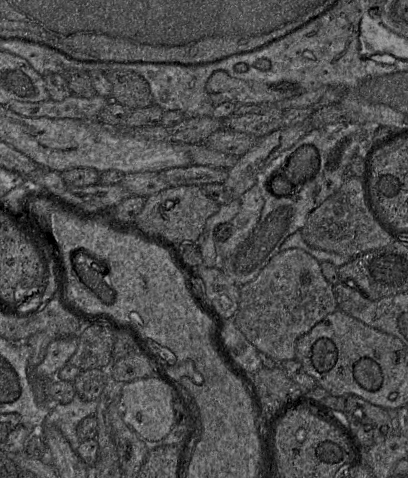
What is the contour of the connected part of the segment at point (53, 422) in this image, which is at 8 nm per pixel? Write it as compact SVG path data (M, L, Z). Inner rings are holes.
M76 393L70 403L54 403L45 418L44 426L57 427L68 440L70 446L77 452L81 442L77 427L79 423L88 416L95 416L99 400L85 401Z

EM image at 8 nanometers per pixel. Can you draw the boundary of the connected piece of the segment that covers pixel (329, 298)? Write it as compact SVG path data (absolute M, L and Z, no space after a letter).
M301 249L280 251L251 282L240 287L235 325L259 352L277 362L296 359L296 341L338 309L333 285L323 276L320 262Z

